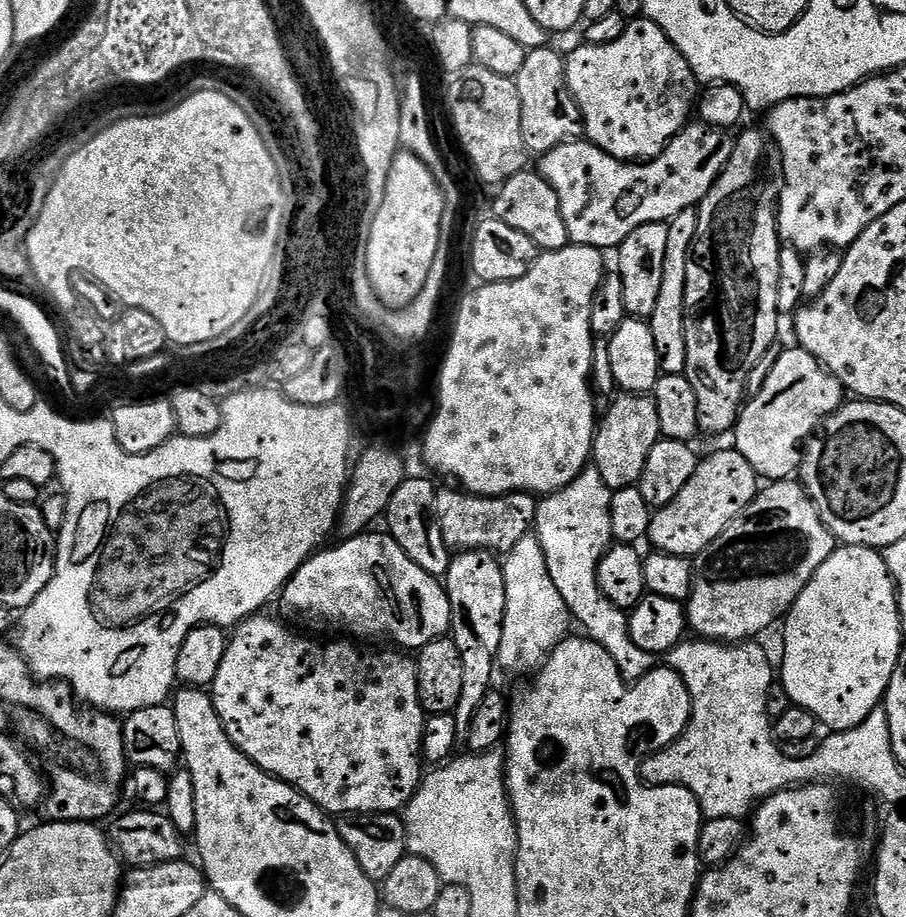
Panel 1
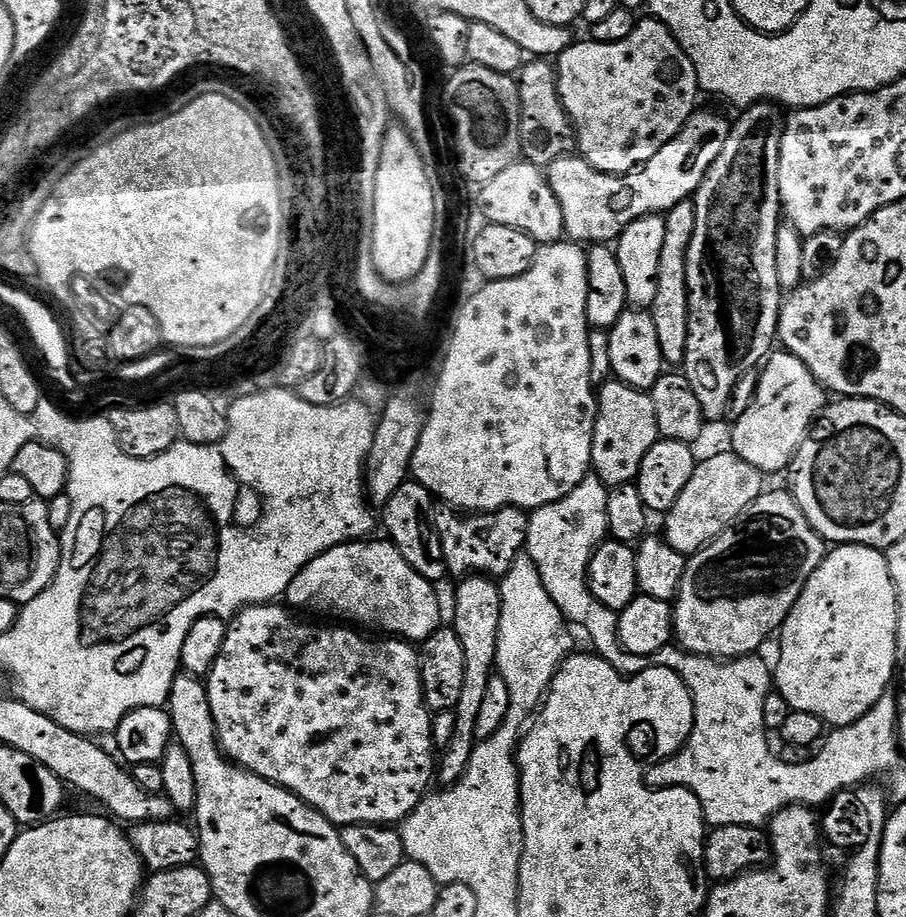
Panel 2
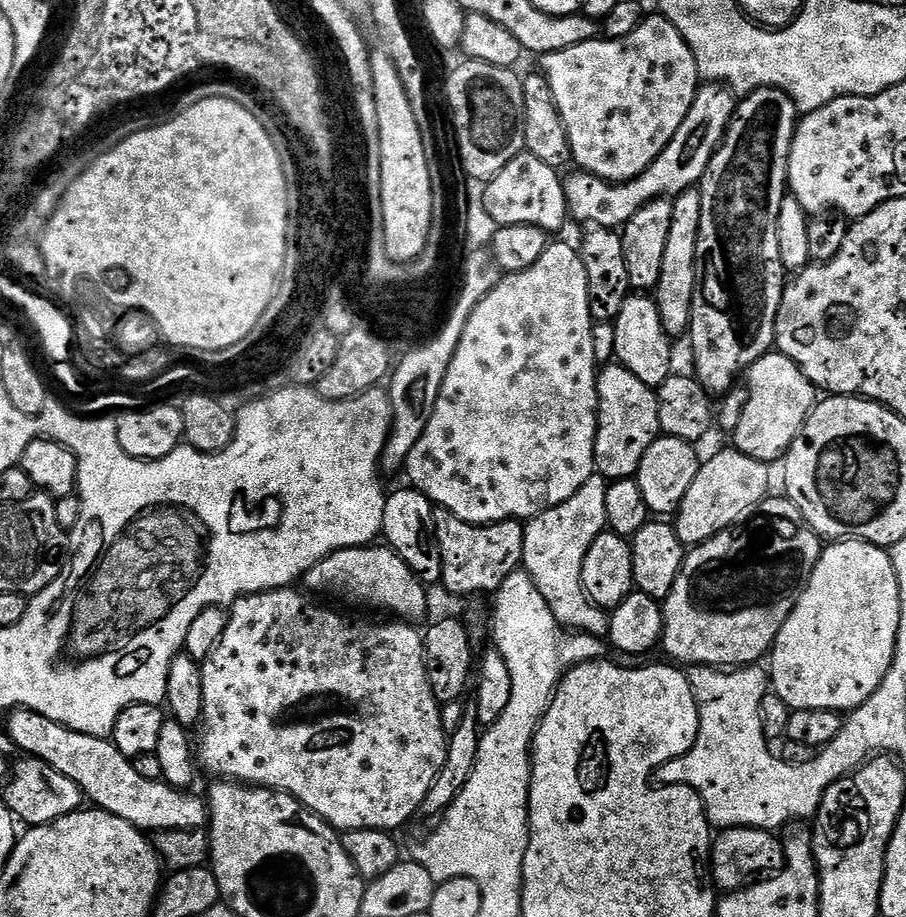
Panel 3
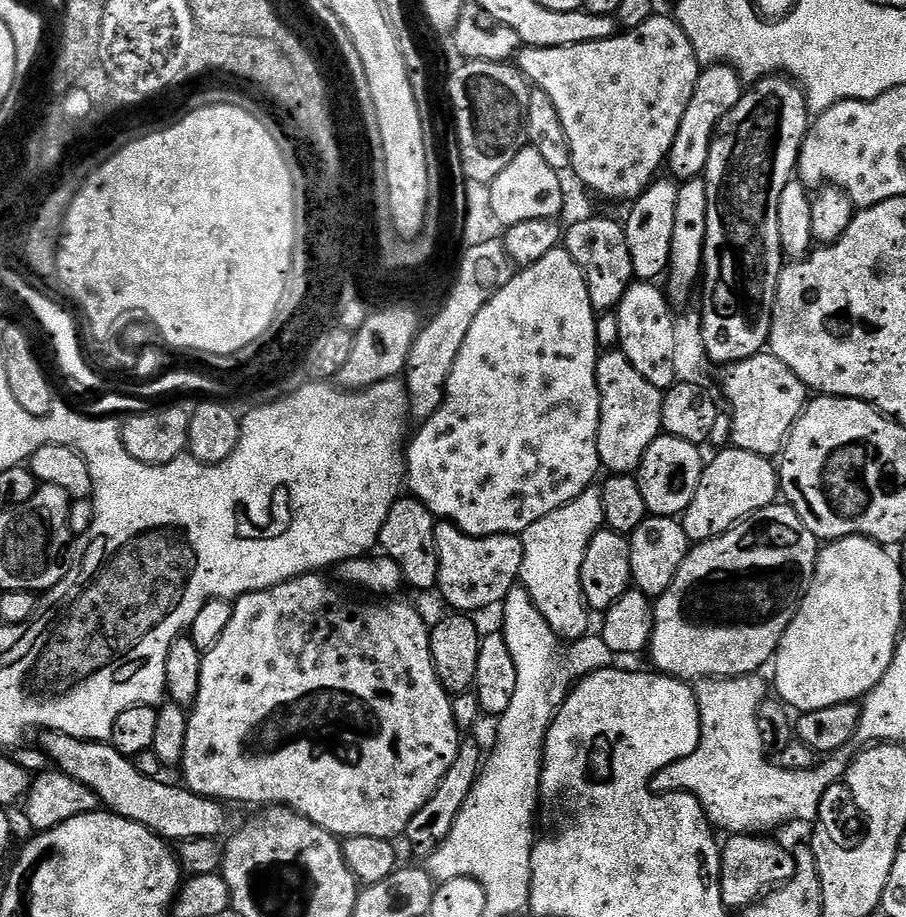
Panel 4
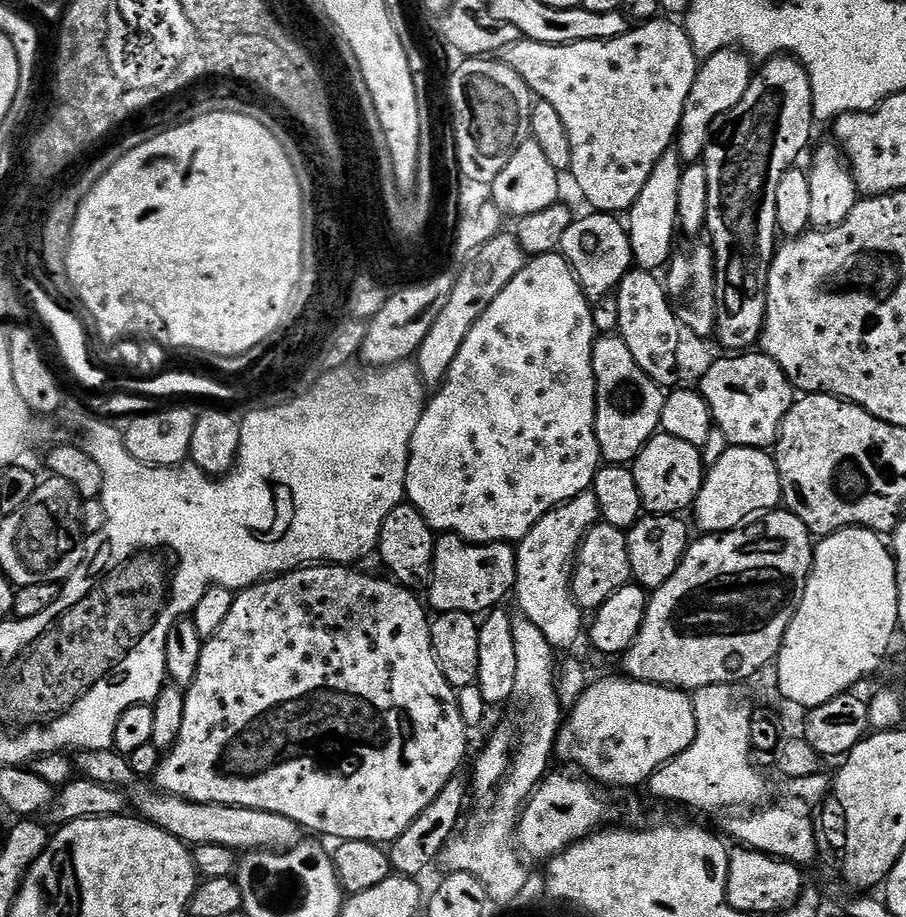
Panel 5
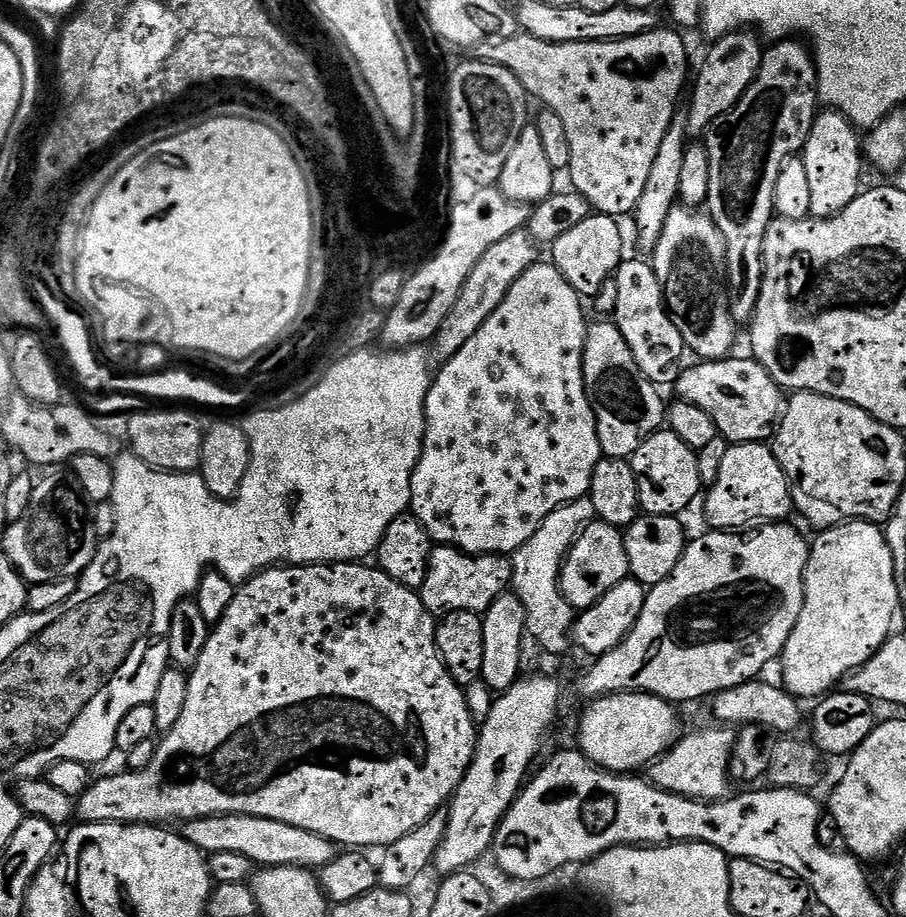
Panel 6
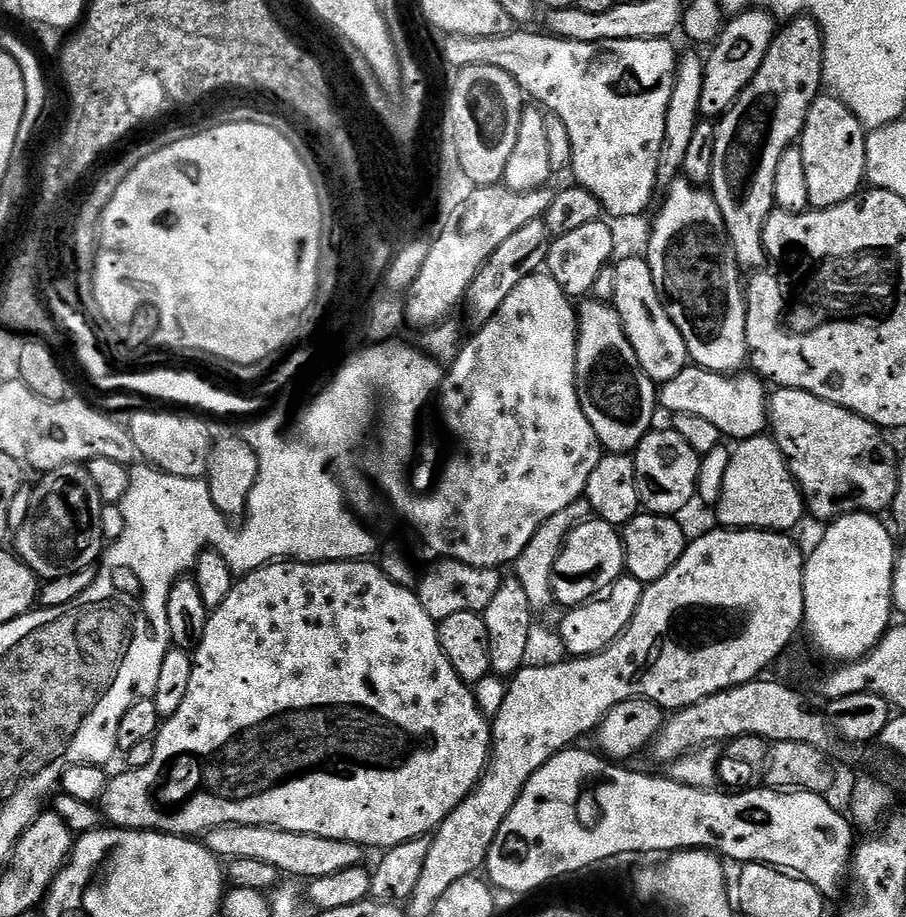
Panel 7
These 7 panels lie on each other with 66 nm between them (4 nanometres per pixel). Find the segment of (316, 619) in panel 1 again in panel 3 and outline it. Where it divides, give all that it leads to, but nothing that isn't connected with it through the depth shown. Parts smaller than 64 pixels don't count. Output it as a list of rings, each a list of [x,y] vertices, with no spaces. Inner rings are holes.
[[[387,546],[376,547],[347,548],[341,552],[332,552],[322,563],[315,564],[310,571],[304,573],[303,587],[312,594],[320,591],[333,592],[334,595],[345,596],[356,604],[393,612],[396,615],[393,617],[401,621],[417,622],[428,612],[429,589],[424,581],[413,574],[410,566],[402,562],[394,549]]]

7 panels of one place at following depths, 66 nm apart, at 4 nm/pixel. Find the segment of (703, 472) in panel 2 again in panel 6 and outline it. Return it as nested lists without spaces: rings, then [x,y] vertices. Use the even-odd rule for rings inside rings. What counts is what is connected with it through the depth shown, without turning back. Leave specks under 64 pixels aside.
[[[764,442],[729,446],[718,470],[717,481],[707,492],[703,497],[704,516],[716,530],[744,530],[761,522],[784,522],[794,512],[786,474],[771,447]]]

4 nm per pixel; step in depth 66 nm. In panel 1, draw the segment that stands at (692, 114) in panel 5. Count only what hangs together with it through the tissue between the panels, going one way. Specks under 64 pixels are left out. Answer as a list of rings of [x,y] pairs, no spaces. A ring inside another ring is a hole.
[[[692,122],[665,146],[660,155],[647,162],[619,160],[581,138],[543,153],[539,157],[538,171],[552,183],[558,194],[569,241],[601,250],[616,250],[620,243],[630,238],[630,234],[634,234],[634,230],[638,230],[638,226],[663,224],[682,214],[682,210],[696,208],[722,174],[726,162],[730,162],[733,143],[731,131],[710,128],[703,122]]]

